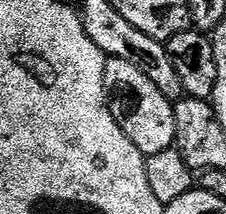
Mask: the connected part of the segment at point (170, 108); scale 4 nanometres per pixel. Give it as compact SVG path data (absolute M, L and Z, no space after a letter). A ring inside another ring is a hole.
M109 57L104 62L104 86L108 88L108 105L112 108L114 119L122 131L126 131L126 139L142 151L145 158L158 155L158 151L166 151L176 144L176 120L174 119L174 104L154 87L154 82L134 63L126 59Z

